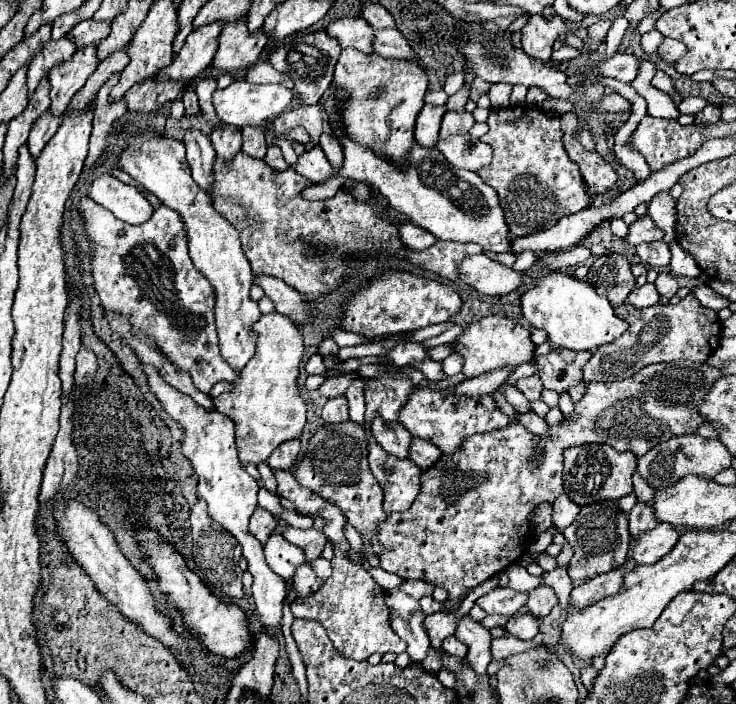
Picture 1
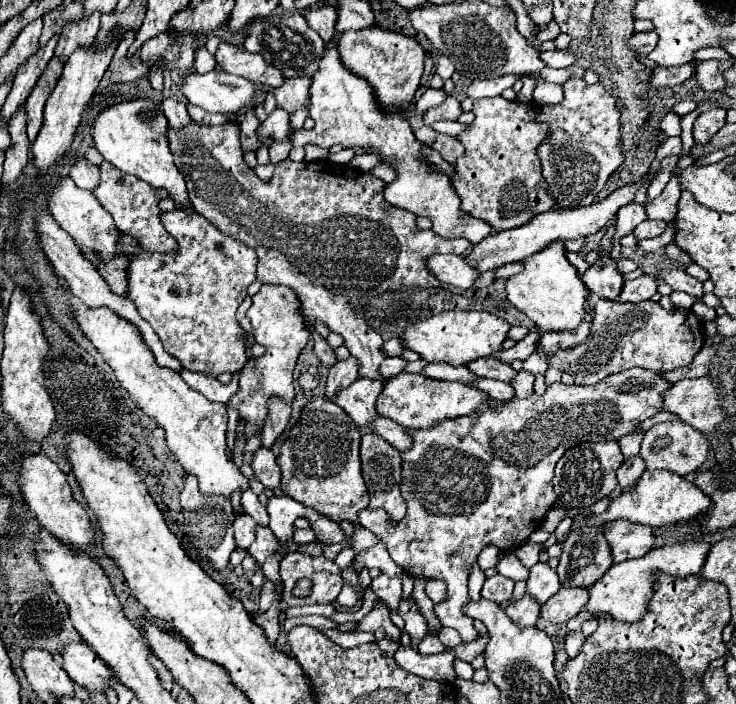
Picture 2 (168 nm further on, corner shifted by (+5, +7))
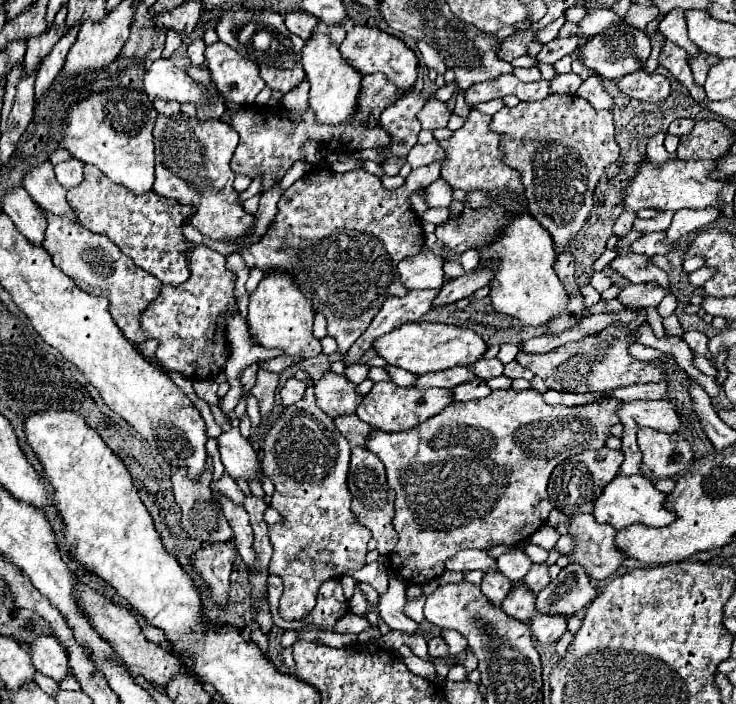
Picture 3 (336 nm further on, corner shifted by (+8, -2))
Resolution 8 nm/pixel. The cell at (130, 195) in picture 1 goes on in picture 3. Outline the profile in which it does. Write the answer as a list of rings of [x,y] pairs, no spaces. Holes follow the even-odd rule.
[[[75,158],[61,162],[61,164],[55,166],[55,176],[57,176],[59,184],[65,186],[67,190],[75,188],[77,184],[83,182],[83,162],[79,162]]]

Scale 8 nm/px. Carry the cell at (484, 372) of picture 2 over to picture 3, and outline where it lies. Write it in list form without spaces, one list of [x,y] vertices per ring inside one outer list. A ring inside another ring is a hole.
[[[449,368],[445,372],[431,372],[427,376],[419,376],[417,388],[455,388],[469,380],[479,380],[479,376],[475,376],[469,368]]]

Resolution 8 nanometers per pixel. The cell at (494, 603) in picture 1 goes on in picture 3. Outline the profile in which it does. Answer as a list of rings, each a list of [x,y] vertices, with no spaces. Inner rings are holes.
[[[485,574],[481,582],[481,592],[489,598],[493,606],[501,606],[501,602],[509,596],[513,582],[503,574]]]

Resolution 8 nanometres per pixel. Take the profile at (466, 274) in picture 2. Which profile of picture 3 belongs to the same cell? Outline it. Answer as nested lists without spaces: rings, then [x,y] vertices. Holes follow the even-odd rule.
[[[423,248],[421,254],[407,258],[399,264],[403,286],[409,290],[437,290],[443,286],[443,258],[435,256],[429,248]]]

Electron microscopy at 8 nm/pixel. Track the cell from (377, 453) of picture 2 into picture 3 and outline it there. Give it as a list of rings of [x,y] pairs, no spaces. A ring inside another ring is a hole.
[[[353,446],[351,452],[351,472],[349,472],[349,492],[353,496],[353,512],[359,520],[359,524],[367,526],[377,540],[377,550],[379,554],[391,554],[395,544],[397,544],[397,530],[393,528],[393,518],[395,518],[395,492],[387,484],[387,474],[383,462],[365,446]]]

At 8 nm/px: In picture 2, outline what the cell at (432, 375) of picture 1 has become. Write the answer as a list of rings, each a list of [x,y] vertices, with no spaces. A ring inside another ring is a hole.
[[[386,357],[386,363],[382,363],[382,377],[390,379],[394,375],[398,375],[400,371],[404,371],[406,367],[406,361],[402,357]]]

